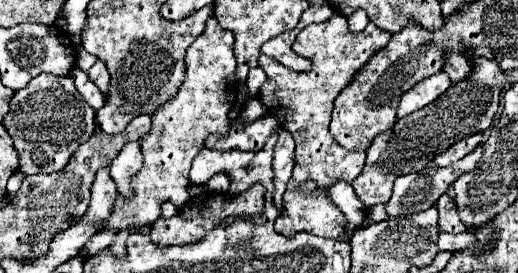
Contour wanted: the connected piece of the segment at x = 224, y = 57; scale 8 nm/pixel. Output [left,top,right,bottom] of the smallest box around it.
[106,16,236,230]

